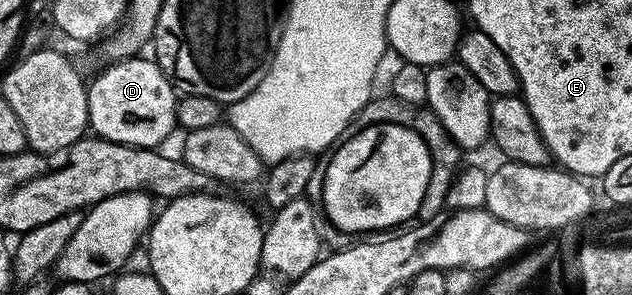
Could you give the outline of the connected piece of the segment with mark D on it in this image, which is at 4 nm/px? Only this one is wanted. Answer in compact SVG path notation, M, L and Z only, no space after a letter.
M137 55L117 60L87 86L88 123L91 132L114 143L137 145L143 149L163 146L176 124L177 90L172 78L160 70L155 60Z

